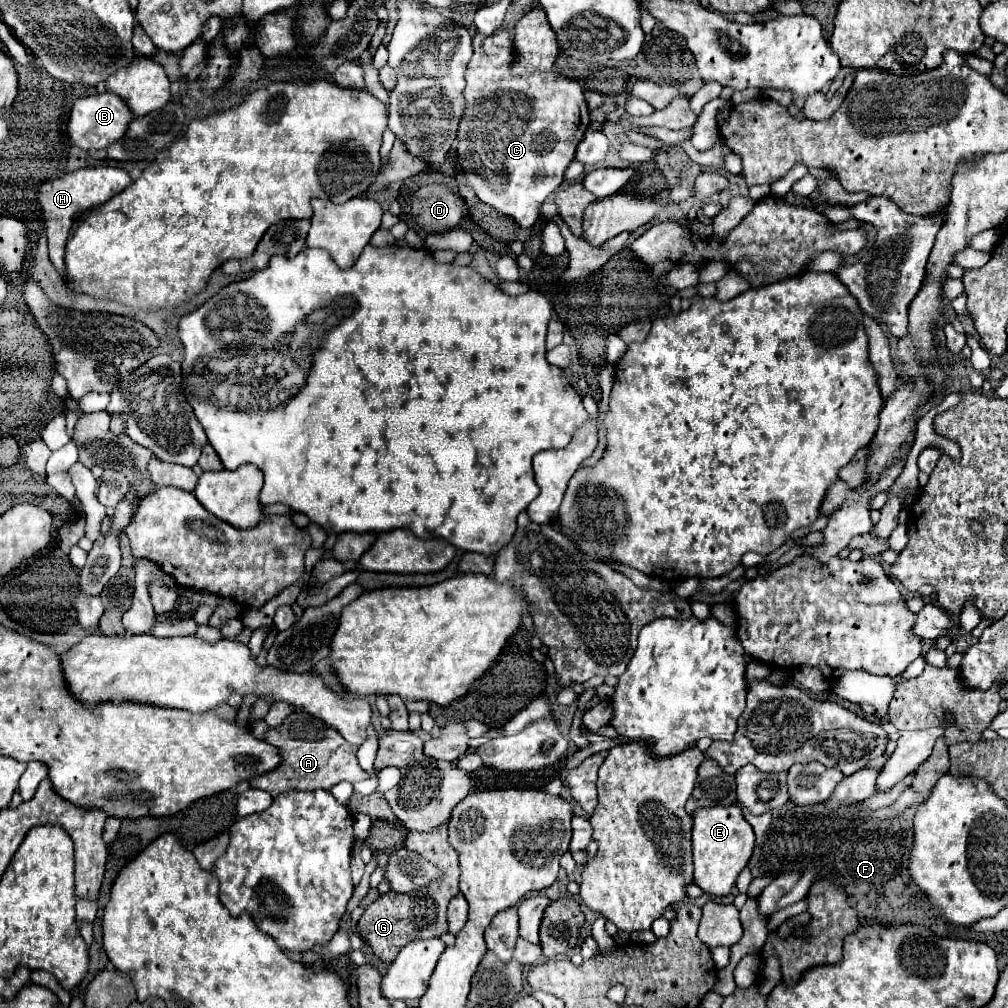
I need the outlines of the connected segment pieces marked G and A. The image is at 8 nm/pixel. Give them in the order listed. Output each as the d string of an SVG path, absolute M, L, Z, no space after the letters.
M449 823L445 827L437 827L437 831L407 831L407 837L403 841L405 849L421 849L423 857L429 859L433 865L439 865L441 871L441 883L431 883L429 887L423 887L419 891L411 893L385 893L379 895L369 907L365 907L363 917L359 919L359 935L373 947L375 955L391 963L395 955L401 951L401 947L409 945L411 941L417 939L431 939L439 937L447 931L447 919L445 919L445 909L451 897L459 893L459 855L457 851L449 845Z
M293 711L279 727L269 727L263 737L265 743L279 749L281 763L277 769L263 773L259 777L251 777L249 785L255 789L263 789L273 797L281 795L283 791L317 791L317 789L331 789L341 781L361 781L367 779L367 773L357 763L357 749L355 745L347 743L337 731L327 727L323 721L303 713Z

